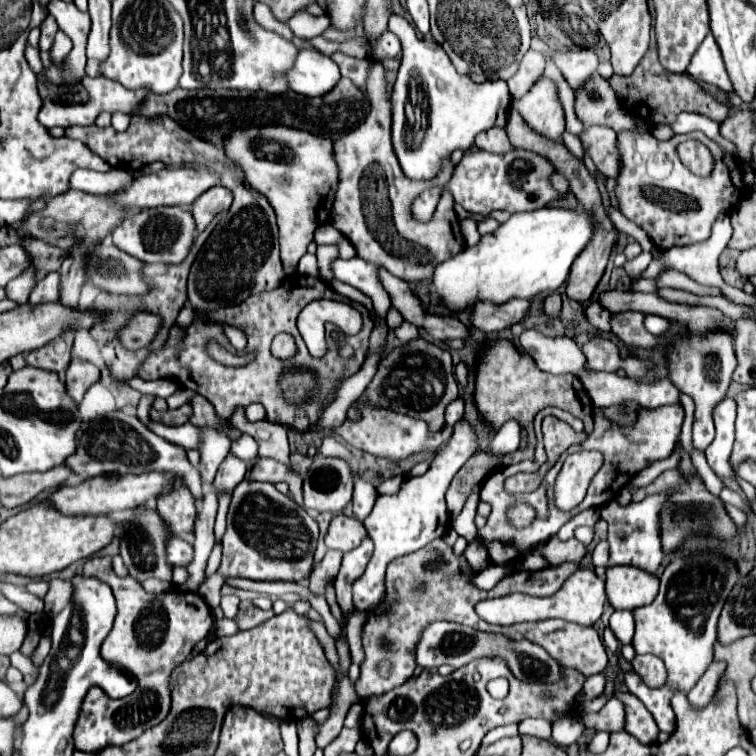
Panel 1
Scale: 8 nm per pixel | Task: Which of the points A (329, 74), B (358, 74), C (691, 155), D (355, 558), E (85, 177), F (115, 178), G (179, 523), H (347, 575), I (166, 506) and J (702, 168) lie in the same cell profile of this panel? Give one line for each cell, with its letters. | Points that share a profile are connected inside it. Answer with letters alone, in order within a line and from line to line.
A
B
C J
D H
E F
G I

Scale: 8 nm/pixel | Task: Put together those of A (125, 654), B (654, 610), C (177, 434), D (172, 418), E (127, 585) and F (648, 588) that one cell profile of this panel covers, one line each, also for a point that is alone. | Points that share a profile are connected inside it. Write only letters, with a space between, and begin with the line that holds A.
A E
B
C
D
F

